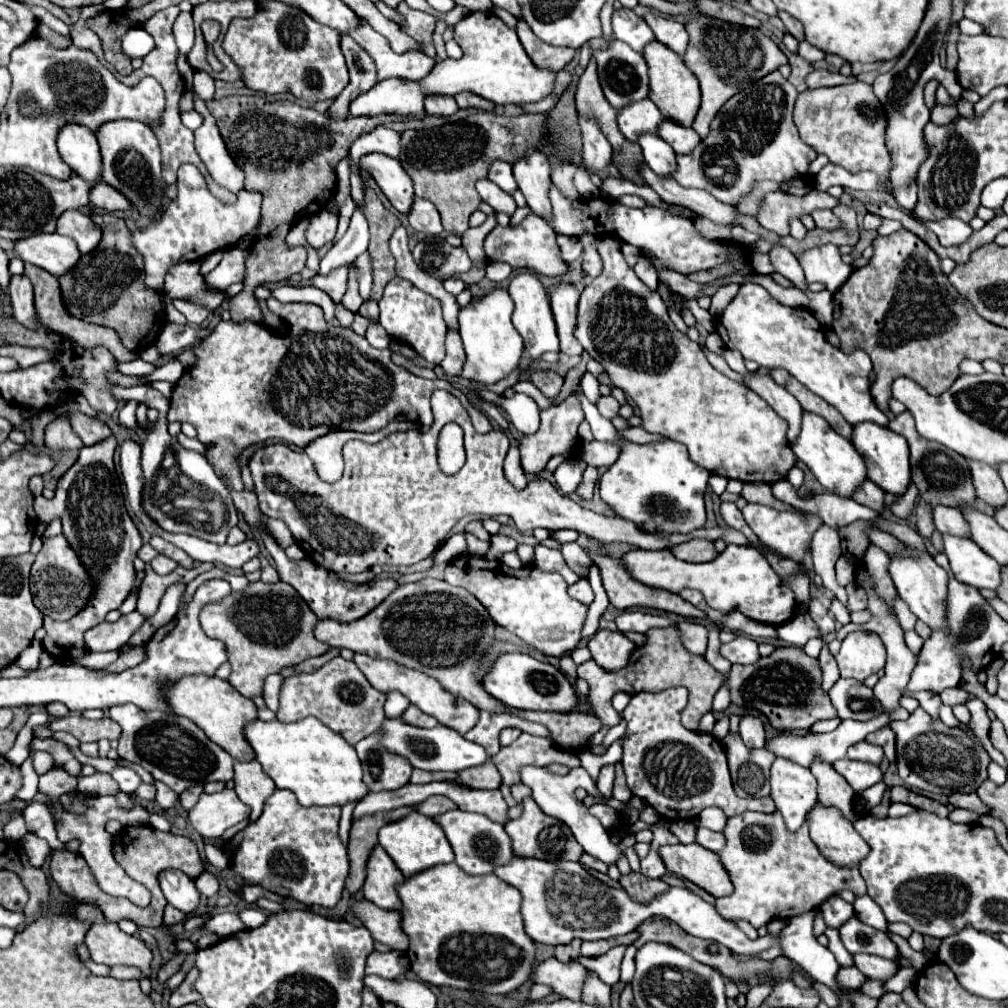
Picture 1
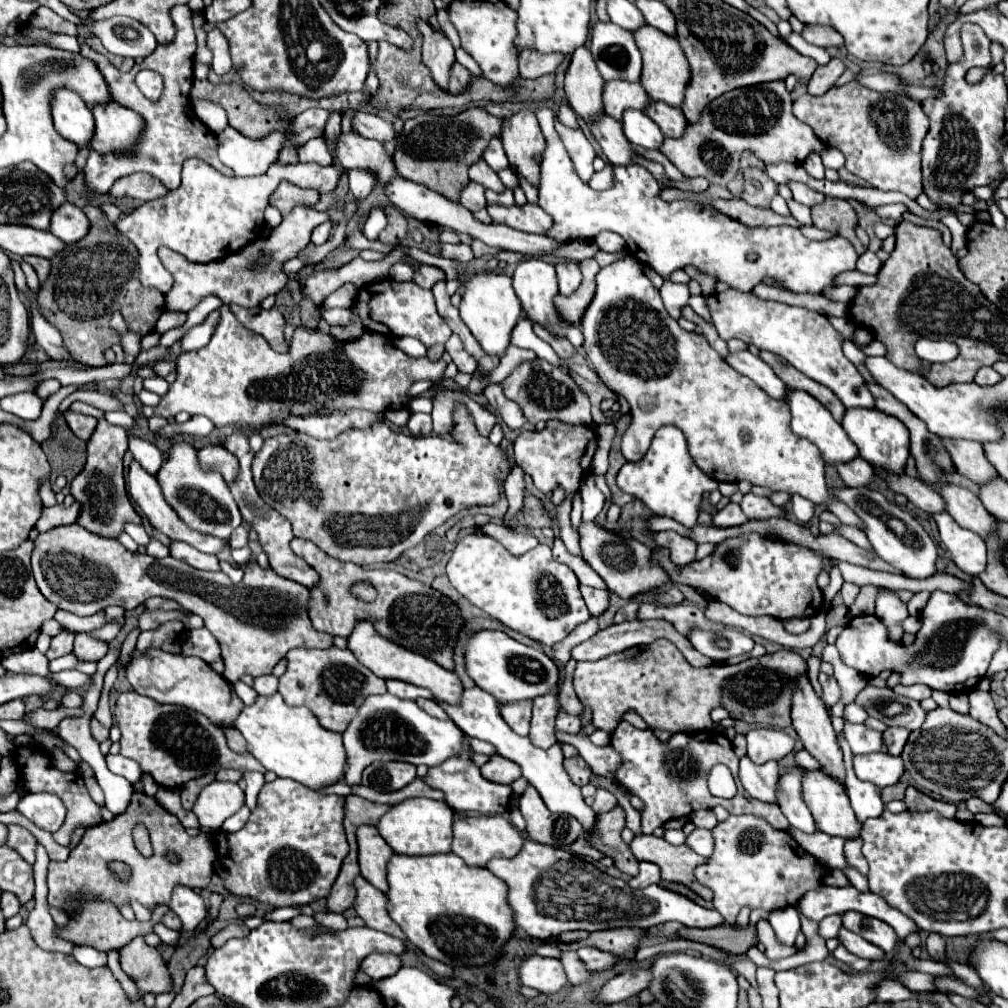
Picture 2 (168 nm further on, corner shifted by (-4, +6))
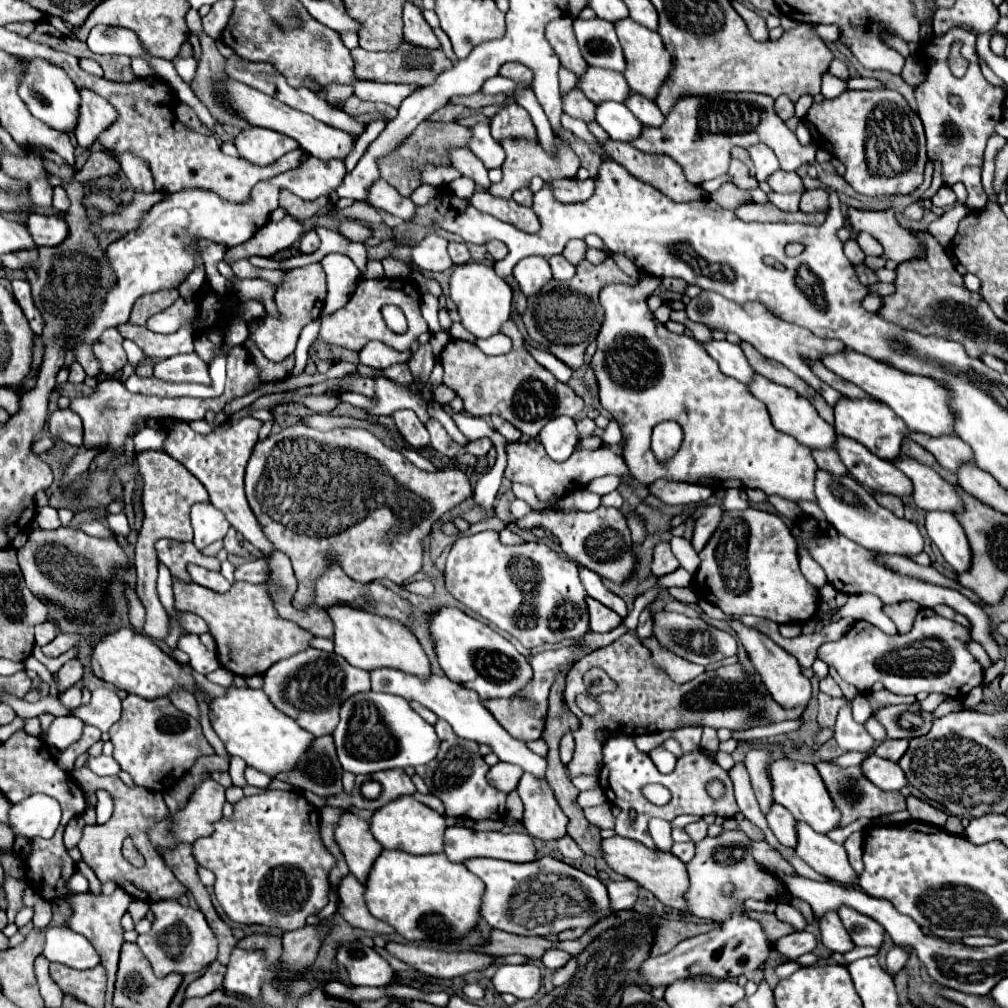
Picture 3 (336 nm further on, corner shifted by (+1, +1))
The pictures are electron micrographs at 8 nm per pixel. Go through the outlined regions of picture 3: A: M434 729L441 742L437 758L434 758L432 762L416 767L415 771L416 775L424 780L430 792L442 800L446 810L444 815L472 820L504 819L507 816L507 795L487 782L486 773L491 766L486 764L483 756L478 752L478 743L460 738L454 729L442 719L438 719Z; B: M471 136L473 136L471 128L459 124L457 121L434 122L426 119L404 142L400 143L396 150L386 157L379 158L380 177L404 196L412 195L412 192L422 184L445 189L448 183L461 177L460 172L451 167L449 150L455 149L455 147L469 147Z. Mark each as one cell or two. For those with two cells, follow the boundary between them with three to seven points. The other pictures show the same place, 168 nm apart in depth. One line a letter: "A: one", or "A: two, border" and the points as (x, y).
A: one
B: two, border (450, 167), (426, 165), (420, 170), (420, 179), (423, 183)

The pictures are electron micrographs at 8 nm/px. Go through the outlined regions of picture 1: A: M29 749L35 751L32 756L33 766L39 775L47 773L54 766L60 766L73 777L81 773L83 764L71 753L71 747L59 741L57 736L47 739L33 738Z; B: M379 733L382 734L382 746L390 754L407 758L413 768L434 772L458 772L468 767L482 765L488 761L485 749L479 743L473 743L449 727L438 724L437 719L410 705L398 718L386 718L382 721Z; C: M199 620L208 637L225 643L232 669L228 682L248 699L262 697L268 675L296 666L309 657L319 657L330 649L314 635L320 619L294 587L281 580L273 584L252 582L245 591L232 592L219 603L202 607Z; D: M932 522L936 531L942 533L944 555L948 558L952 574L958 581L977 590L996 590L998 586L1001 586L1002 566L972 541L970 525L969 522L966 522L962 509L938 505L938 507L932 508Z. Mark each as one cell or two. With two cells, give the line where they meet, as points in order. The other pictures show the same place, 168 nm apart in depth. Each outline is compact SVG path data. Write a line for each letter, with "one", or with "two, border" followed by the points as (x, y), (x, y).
A: two, border (35, 752), (38, 749), (45, 750), (52, 757), (54, 765)
B: two, border (401, 717), (408, 724), (421, 728), (432, 728), (438, 725)
C: one
D: two, border (942, 535), (952, 534), (970, 537)

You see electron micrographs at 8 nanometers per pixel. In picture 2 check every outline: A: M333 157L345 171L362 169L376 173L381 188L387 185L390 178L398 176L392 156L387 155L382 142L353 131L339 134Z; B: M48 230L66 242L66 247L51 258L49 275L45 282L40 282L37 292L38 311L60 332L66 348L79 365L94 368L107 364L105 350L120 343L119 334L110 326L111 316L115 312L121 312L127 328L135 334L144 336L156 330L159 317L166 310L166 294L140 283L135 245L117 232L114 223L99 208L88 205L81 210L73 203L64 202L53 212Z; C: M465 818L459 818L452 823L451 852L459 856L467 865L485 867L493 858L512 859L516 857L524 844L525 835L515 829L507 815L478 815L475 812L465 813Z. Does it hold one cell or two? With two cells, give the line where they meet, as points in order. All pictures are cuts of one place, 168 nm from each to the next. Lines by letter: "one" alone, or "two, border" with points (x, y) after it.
A: one
B: two, border (82, 210), (89, 223), (88, 231), (75, 242), (66, 244)
C: one

